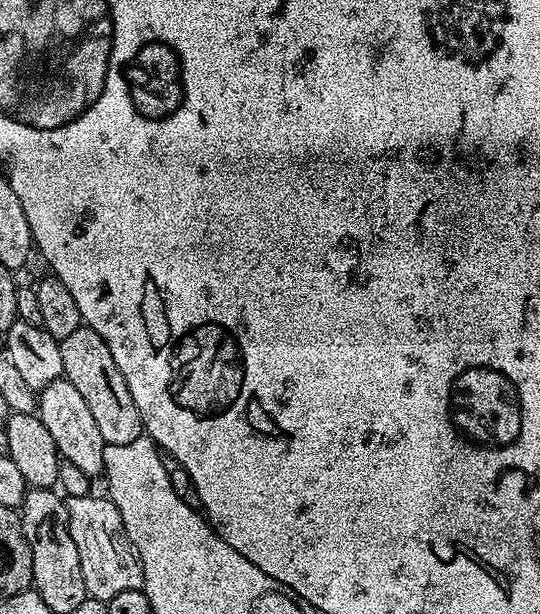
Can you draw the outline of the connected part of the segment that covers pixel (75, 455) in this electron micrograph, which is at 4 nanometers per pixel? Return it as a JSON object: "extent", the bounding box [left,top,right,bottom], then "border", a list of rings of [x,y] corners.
{"extent":[37,378,105,478],"border":[[[66,378],[49,382],[49,386],[45,386],[43,391],[38,393],[37,415],[46,430],[52,434],[56,450],[66,463],[77,466],[77,470],[83,471],[86,476],[92,478],[103,476],[105,444],[89,405],[82,400],[73,382],[69,382]]]}

